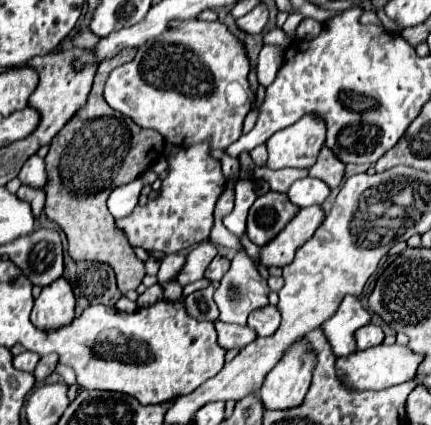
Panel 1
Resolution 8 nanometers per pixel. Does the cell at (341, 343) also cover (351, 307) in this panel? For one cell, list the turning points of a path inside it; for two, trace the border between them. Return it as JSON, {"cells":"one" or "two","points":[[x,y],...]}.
{"cells":"one","points":[[340,341]]}

